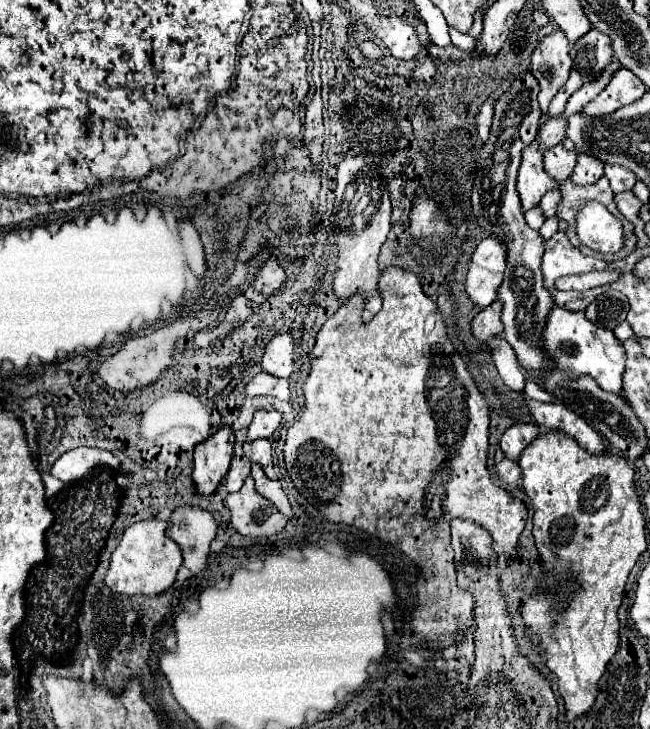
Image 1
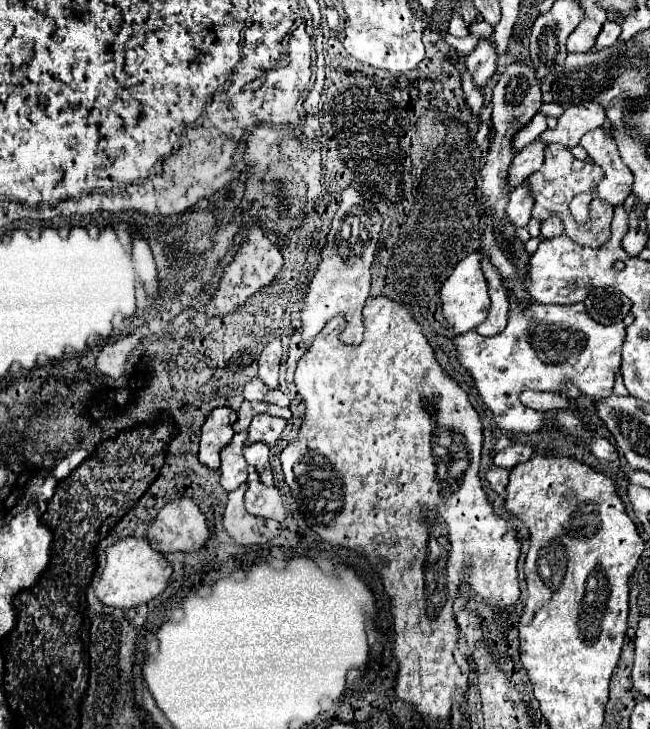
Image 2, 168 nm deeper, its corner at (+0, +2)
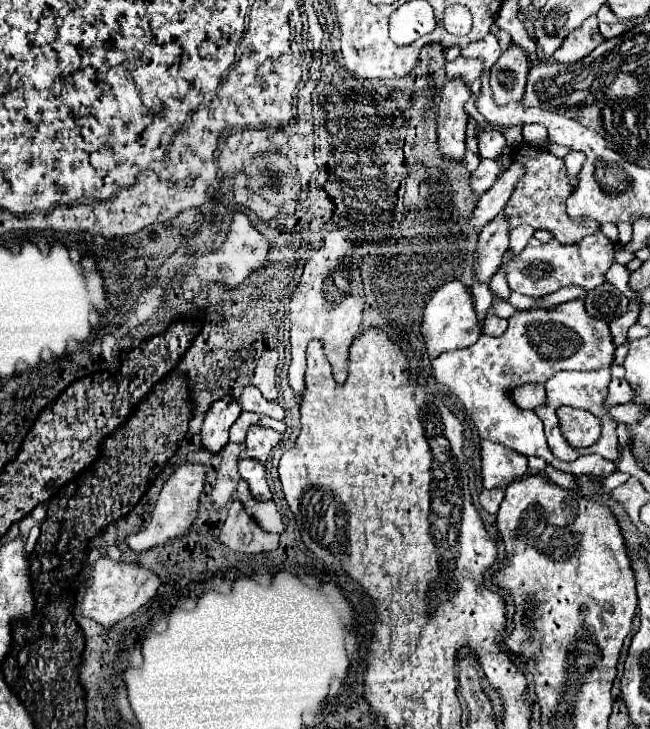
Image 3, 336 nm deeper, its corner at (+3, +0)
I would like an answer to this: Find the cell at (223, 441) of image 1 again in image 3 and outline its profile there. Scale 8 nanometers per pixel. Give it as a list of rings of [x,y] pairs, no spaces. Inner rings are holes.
[[[224,396],[216,402],[212,402],[212,408],[208,408],[204,424],[202,424],[202,444],[208,452],[216,454],[224,448],[228,442],[228,430],[240,416],[242,408],[232,396]]]

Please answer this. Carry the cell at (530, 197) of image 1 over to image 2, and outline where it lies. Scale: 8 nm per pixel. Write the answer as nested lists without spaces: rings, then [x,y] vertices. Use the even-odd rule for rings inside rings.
[[[523,182],[523,186],[517,186],[511,192],[511,200],[507,204],[507,216],[511,218],[511,222],[515,226],[525,226],[531,218],[531,210],[535,198],[531,198],[531,190],[527,190],[527,182]]]

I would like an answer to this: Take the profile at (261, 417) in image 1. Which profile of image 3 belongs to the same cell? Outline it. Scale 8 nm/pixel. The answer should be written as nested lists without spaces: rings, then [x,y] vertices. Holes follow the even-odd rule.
[[[252,426],[246,436],[246,450],[244,458],[254,458],[258,462],[266,462],[270,450],[280,442],[280,434],[272,428]]]

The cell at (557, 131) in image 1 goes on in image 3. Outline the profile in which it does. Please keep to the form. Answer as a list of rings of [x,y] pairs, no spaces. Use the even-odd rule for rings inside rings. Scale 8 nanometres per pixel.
[[[512,162],[510,168],[494,182],[494,186],[478,198],[476,208],[470,216],[470,226],[474,232],[480,232],[480,228],[484,228],[484,224],[488,224],[490,220],[494,220],[506,206],[514,184],[522,178],[524,174],[524,166],[520,166],[520,162]]]

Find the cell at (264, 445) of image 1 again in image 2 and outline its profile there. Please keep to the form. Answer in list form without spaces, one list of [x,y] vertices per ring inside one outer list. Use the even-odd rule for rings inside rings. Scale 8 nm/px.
[[[255,442],[255,444],[245,446],[243,454],[245,454],[245,460],[257,468],[261,482],[267,486],[273,486],[273,474],[269,466],[269,446],[265,442],[263,444]]]

